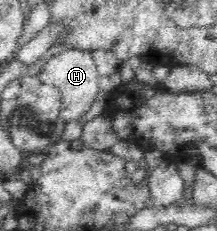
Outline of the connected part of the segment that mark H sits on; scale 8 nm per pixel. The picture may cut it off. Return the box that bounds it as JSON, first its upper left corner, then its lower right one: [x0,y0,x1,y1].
[37,48,101,123]

